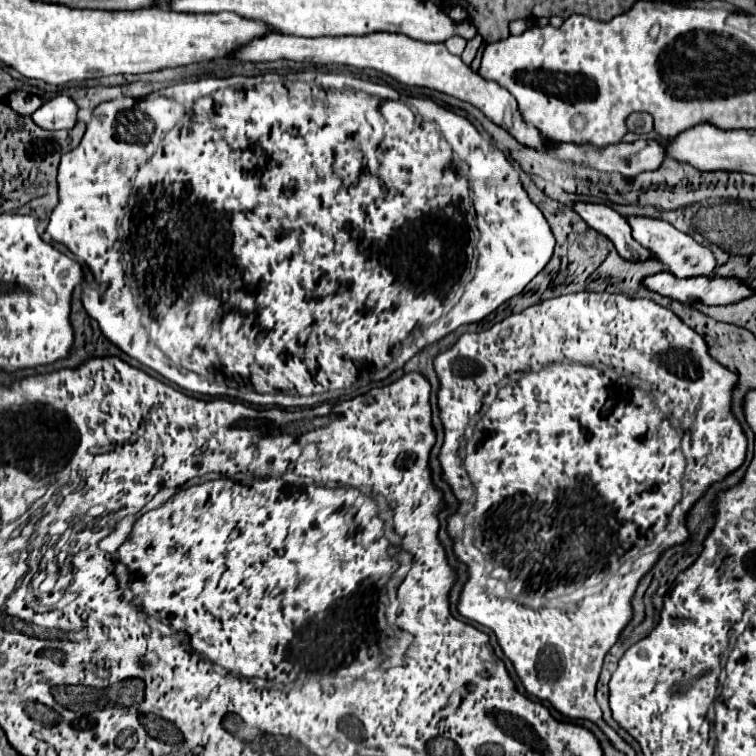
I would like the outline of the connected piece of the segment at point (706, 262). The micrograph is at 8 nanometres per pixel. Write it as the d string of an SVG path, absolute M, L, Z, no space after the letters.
M626 216L630 228L632 228L632 236L638 244L642 244L644 248L648 248L662 264L668 266L668 270L672 270L674 276L678 278L690 278L690 276L714 276L714 256L708 248L704 248L702 244L698 244L692 236L676 230L670 222L660 220L660 218L648 218L648 216Z

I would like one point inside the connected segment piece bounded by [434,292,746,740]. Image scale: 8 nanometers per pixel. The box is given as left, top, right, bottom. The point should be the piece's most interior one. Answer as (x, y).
(563, 454)

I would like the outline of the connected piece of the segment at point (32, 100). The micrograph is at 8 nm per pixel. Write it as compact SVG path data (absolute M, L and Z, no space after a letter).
M16 90L8 96L8 106L20 116L30 116L38 106L42 106L42 98L24 90Z

